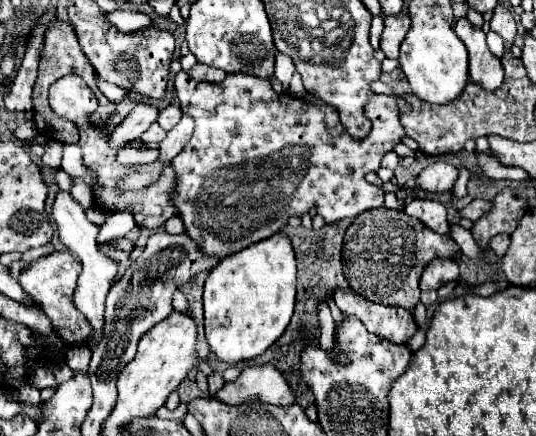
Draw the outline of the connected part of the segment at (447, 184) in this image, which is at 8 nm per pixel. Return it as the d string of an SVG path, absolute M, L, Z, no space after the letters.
M435 162L419 172L417 176L417 188L425 196L439 196L439 194L451 194L455 180L459 176L459 170L447 162Z

